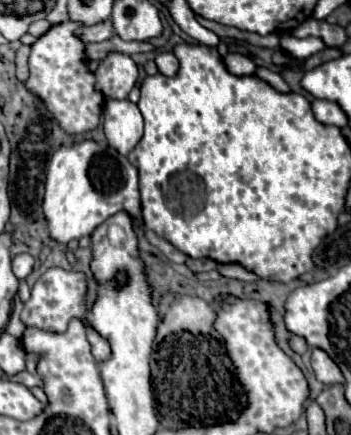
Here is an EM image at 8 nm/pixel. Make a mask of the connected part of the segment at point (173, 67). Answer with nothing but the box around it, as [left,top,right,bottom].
[155,52,179,76]

